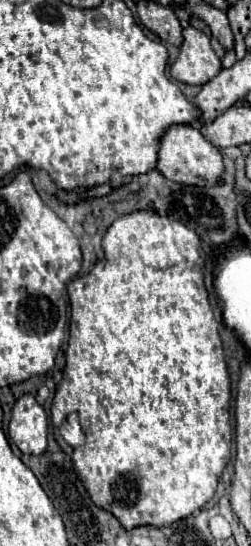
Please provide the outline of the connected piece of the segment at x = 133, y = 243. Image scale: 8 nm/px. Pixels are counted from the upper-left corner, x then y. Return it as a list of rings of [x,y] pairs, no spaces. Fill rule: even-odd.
[[[130,213],[112,223],[112,227],[106,231],[104,241],[104,257],[94,265],[94,269],[88,275],[76,277],[68,285],[70,295],[70,341],[66,349],[66,367],[62,373],[62,383],[56,389],[56,395],[52,399],[52,423],[54,423],[54,435],[56,441],[60,441],[58,427],[60,423],[70,415],[78,413],[78,421],[82,425],[82,431],[86,435],[86,443],[80,447],[68,447],[62,443],[64,451],[70,453],[74,471],[84,483],[90,499],[100,509],[112,513],[124,529],[134,529],[138,525],[152,525],[152,527],[164,527],[172,525],[180,519],[186,519],[196,509],[200,509],[204,503],[208,503],[214,493],[218,479],[228,465],[230,459],[230,441],[232,441],[232,429],[230,429],[230,377],[224,361],[224,349],[218,335],[218,323],[212,315],[212,307],[208,303],[208,293],[204,287],[204,259],[200,257],[200,241],[194,231],[190,231],[186,225],[170,219],[162,219],[156,213]]]

